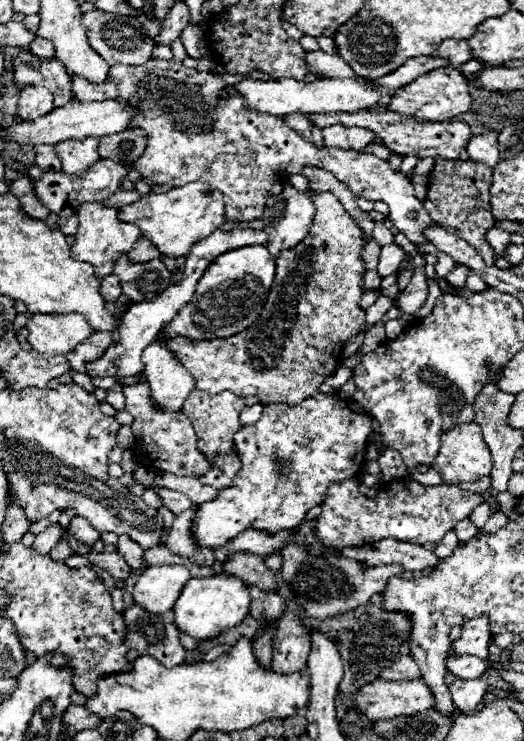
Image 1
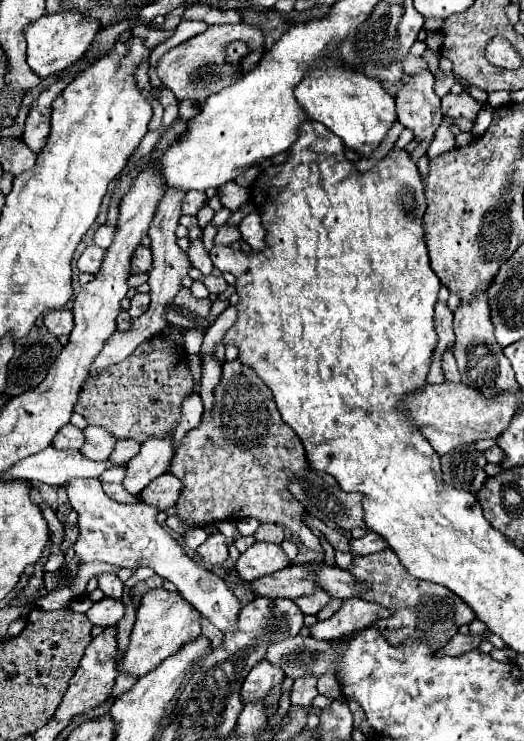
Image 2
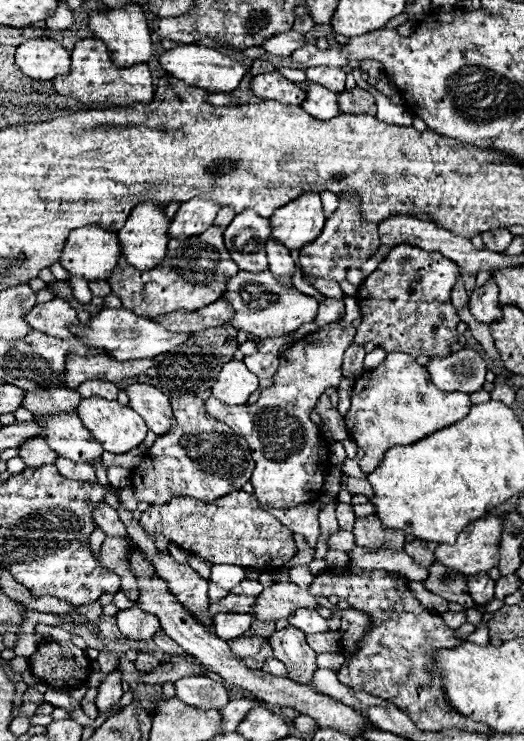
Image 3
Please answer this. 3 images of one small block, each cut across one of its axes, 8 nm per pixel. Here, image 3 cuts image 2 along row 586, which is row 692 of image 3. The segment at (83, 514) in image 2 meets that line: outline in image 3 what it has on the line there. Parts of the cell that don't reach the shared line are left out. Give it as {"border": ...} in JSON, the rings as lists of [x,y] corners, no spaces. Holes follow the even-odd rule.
{"border":[[[186,676],[176,680],[176,698],[196,708],[222,708],[230,702],[224,684],[206,676]]]}

